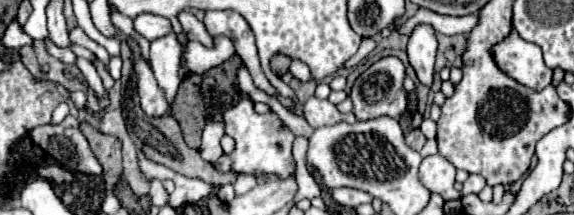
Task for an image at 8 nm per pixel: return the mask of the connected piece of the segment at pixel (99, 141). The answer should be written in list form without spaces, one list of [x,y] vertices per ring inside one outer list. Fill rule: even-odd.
[[[82,122],[80,126],[82,134],[86,136],[86,140],[90,142],[90,148],[96,156],[96,160],[102,164],[104,168],[104,182],[106,182],[106,190],[114,190],[116,184],[122,178],[122,162],[120,162],[120,140],[114,136],[104,136],[100,134],[96,128],[92,128],[88,122]]]

